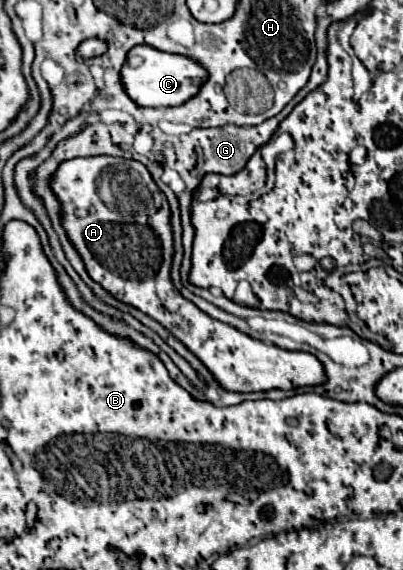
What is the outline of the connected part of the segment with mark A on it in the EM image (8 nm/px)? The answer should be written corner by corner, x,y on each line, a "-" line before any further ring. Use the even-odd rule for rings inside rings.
90,156
72,158
62,162
52,174
50,188
60,200
62,226
68,240
84,260
86,272
116,300
138,308
156,322
160,322
176,340
180,340
200,362
212,372
214,380
230,392
268,392
274,388
294,390
296,386
316,386
326,380
324,366
316,356
308,352
290,352
274,344
254,340
236,328
218,322
198,310
192,302
182,298
170,280
172,264
172,230
170,230
170,208
166,196
158,190
152,176
142,174
142,182
148,186
152,200
144,210
144,220
128,222
120,212
104,206
96,192
96,178
102,168
112,164
128,164
126,158
114,156
-
122,256
126,264
122,266

